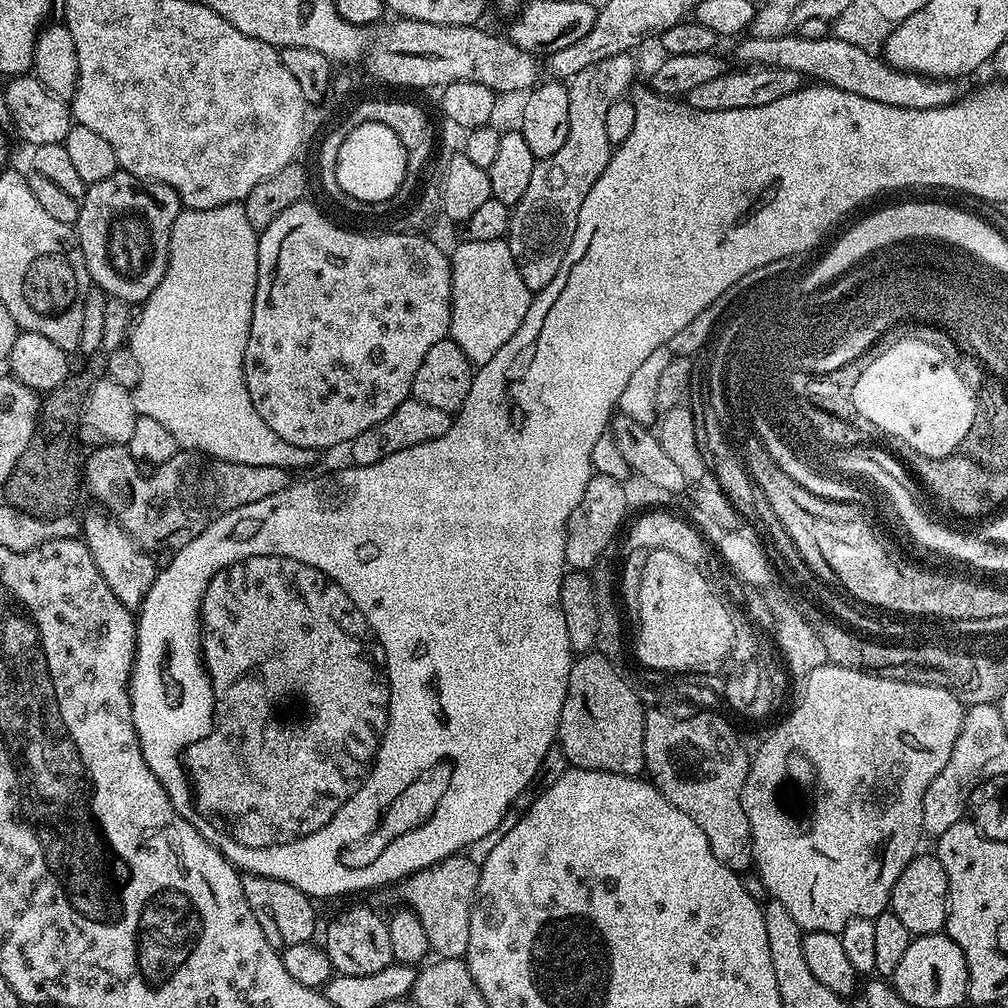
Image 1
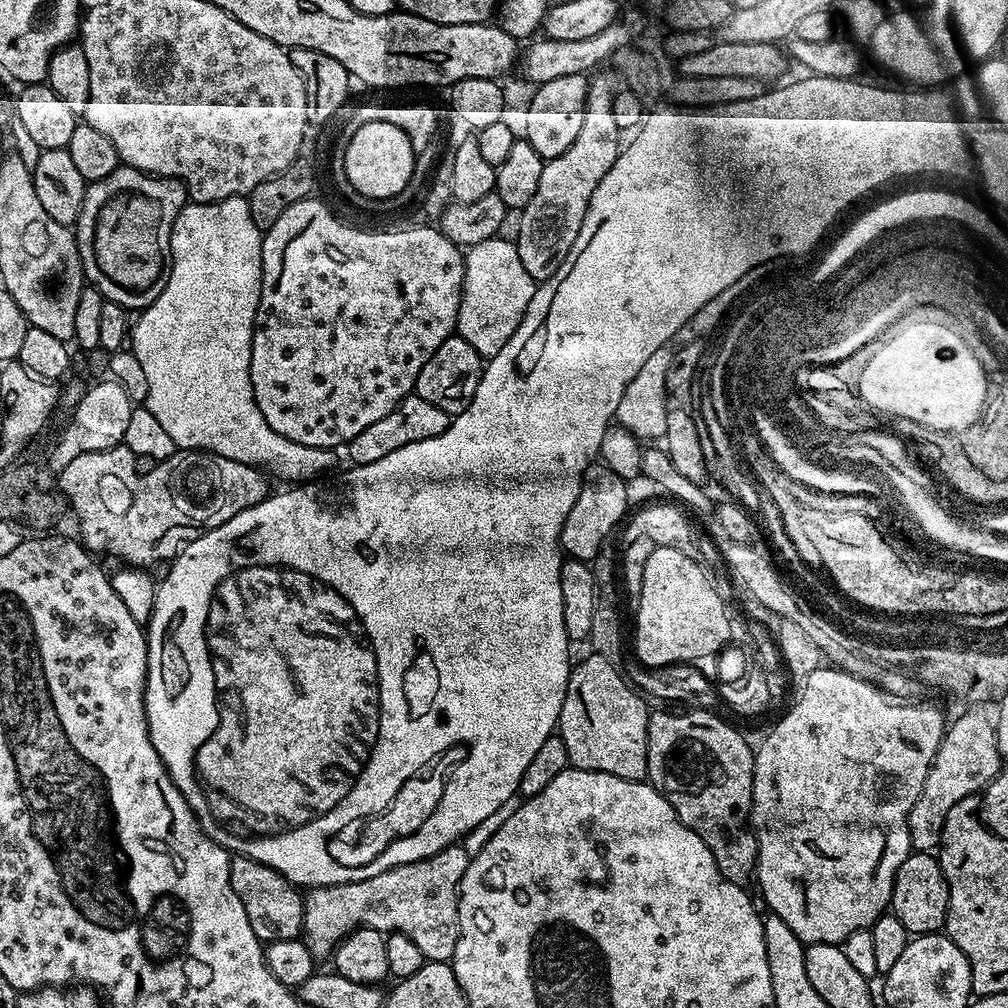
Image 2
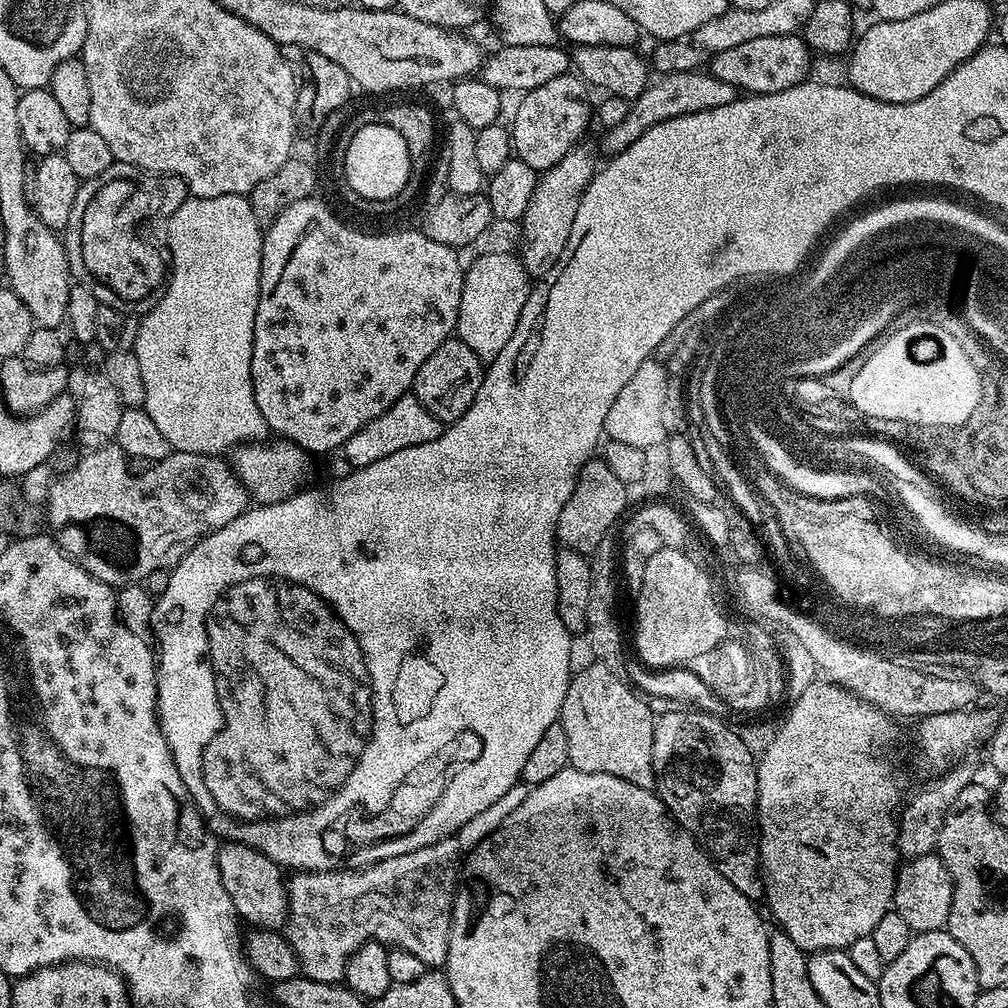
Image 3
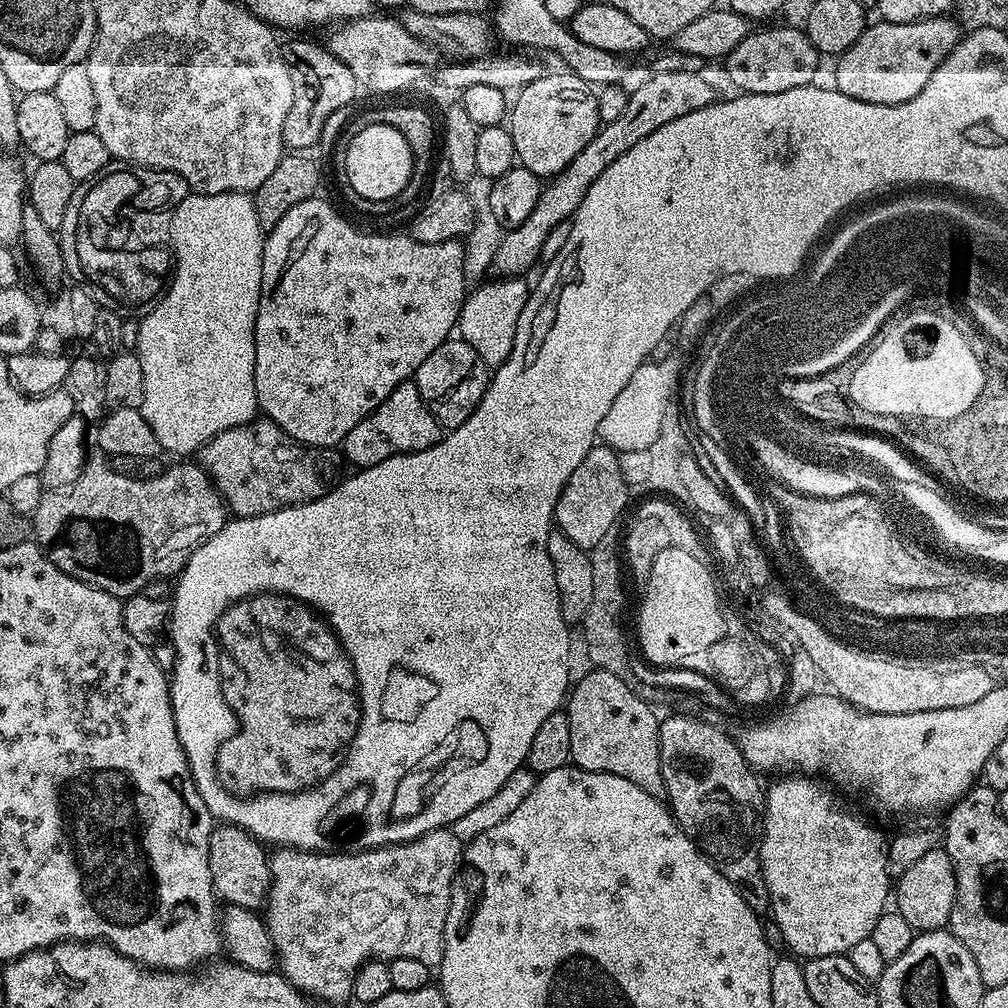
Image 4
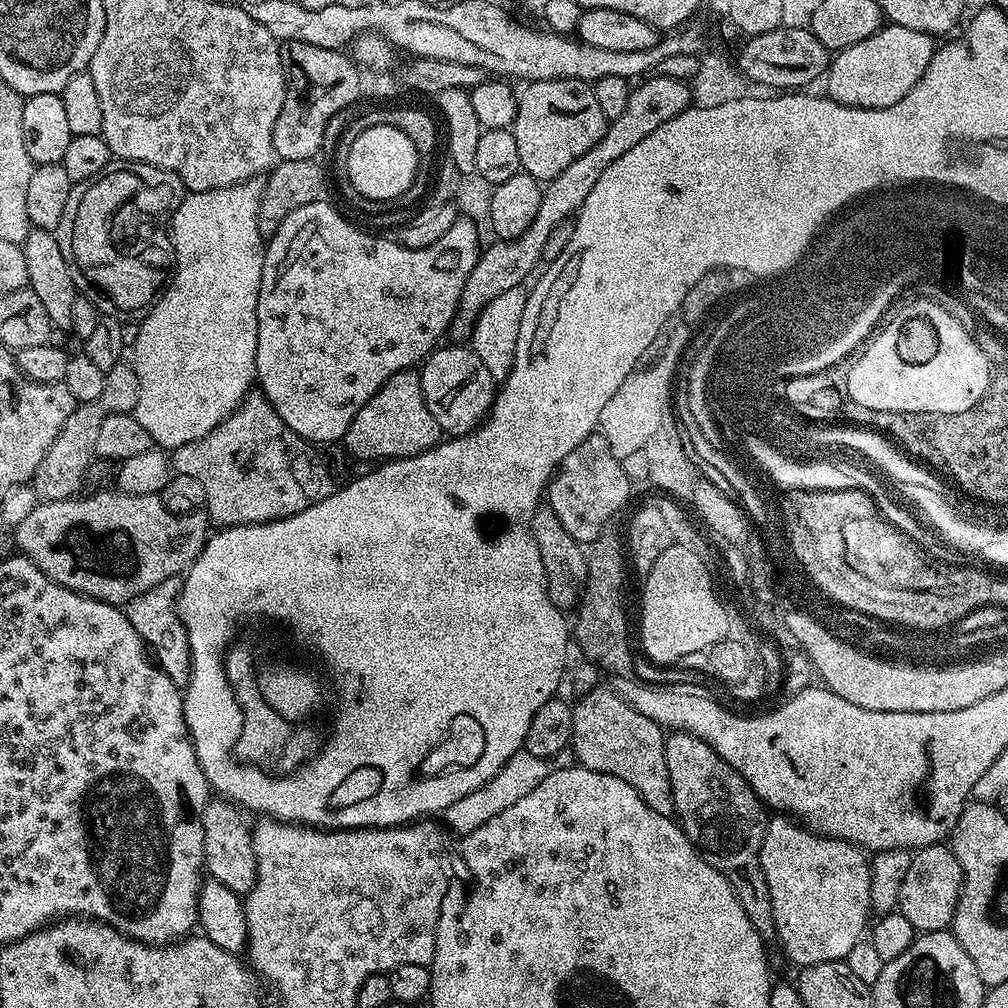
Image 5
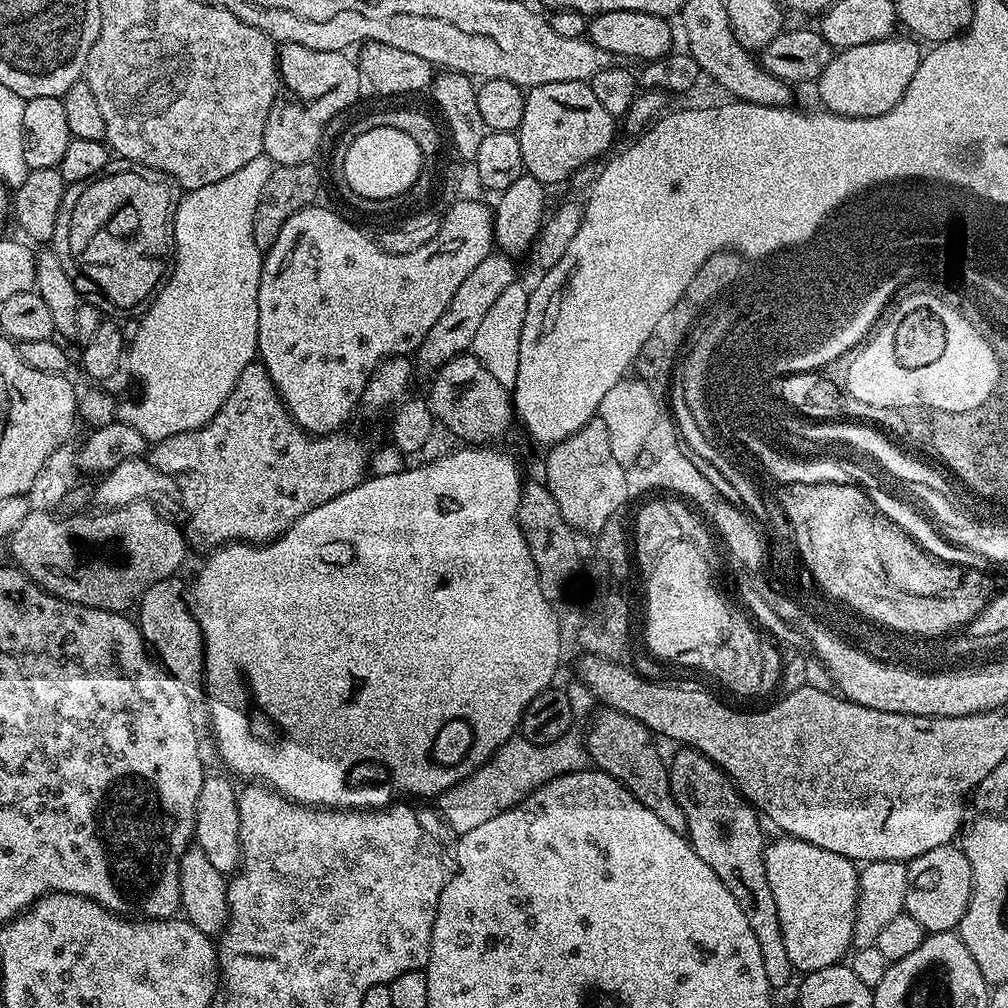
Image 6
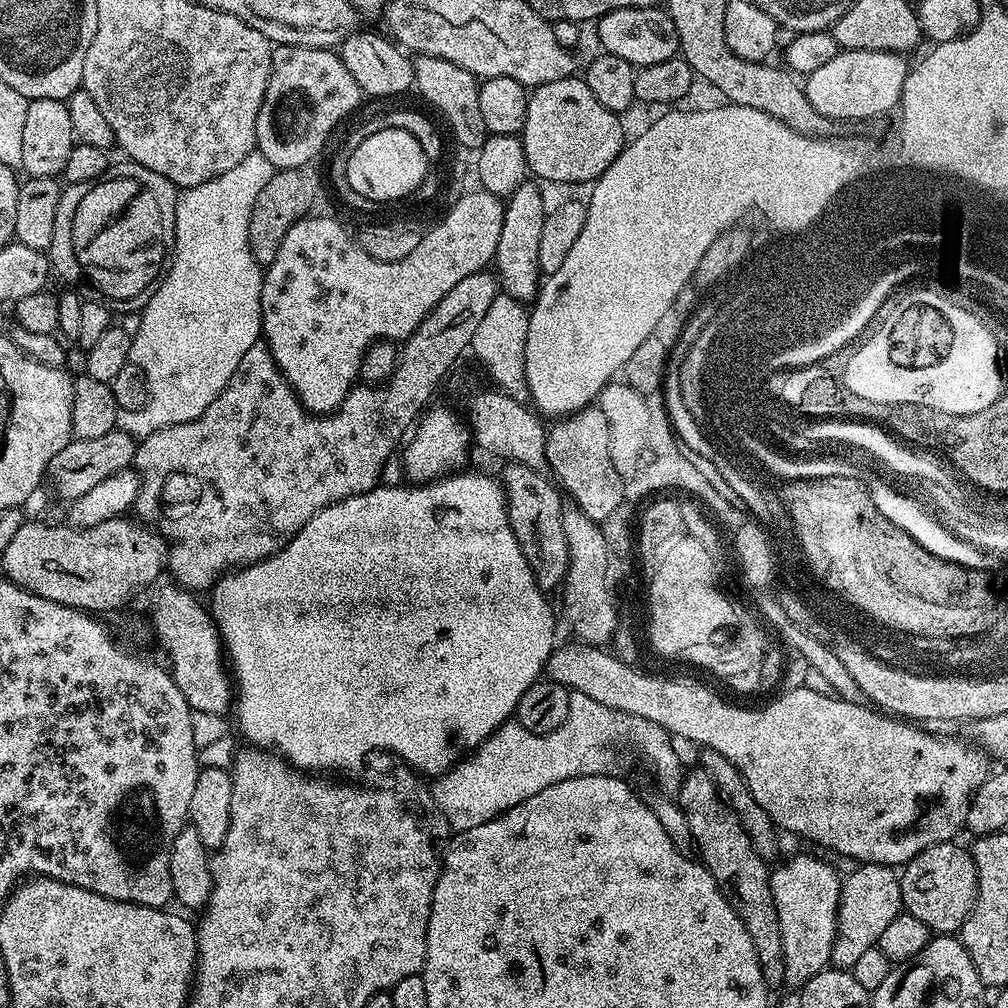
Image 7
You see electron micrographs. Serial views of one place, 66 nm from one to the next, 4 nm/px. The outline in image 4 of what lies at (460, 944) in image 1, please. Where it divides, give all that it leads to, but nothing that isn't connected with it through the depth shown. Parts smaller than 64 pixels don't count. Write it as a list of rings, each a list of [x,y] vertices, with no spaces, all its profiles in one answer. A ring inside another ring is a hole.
[[[451,827],[430,830],[410,842],[387,844],[381,848],[337,850],[334,852],[302,852],[299,848],[277,847],[271,853],[270,863],[272,865],[272,885],[268,891],[266,901],[266,913],[268,912],[266,923],[268,933],[279,956],[278,968],[295,988],[302,990],[307,996],[311,996],[313,1000],[317,1002],[325,1000],[328,1004],[349,1003],[352,1000],[352,987],[354,986],[356,972],[367,960],[387,962],[398,958],[418,958],[418,962],[422,962],[428,969],[439,969],[442,962],[442,950],[444,949],[446,914],[450,910],[450,902],[454,895],[452,883],[456,880],[456,867],[462,864],[462,841],[452,833]]]

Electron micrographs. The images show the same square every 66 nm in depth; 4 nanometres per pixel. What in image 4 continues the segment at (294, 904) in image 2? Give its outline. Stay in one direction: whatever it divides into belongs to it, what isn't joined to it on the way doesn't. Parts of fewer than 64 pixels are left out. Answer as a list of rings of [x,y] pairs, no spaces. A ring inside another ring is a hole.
[[[226,823],[213,827],[208,836],[208,865],[212,887],[225,905],[233,904],[249,910],[265,907],[272,885],[272,865],[269,853],[264,851],[265,845],[242,828]]]

